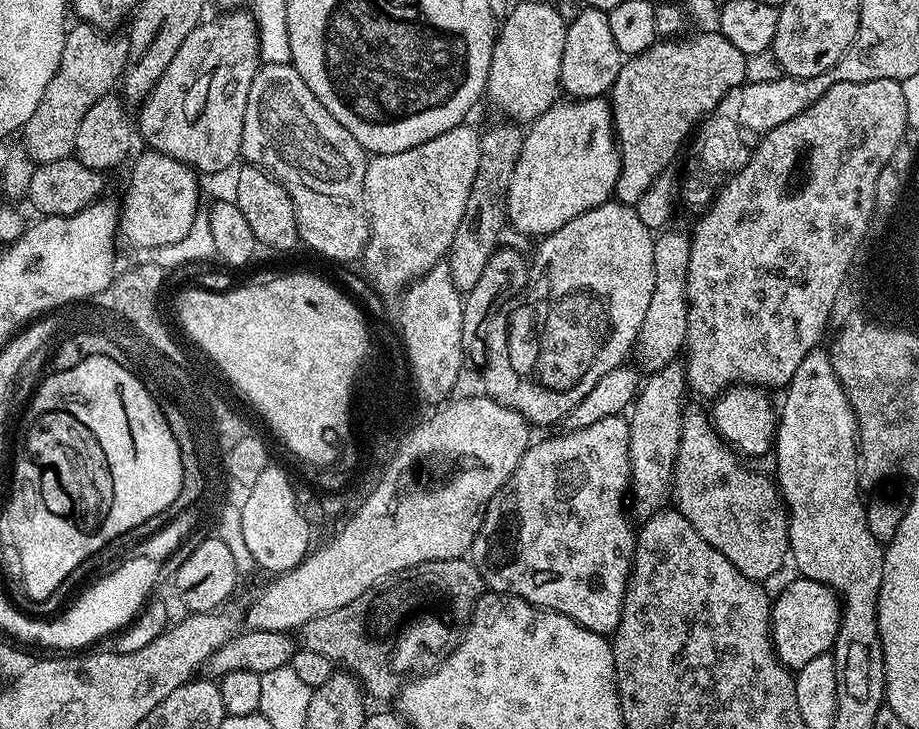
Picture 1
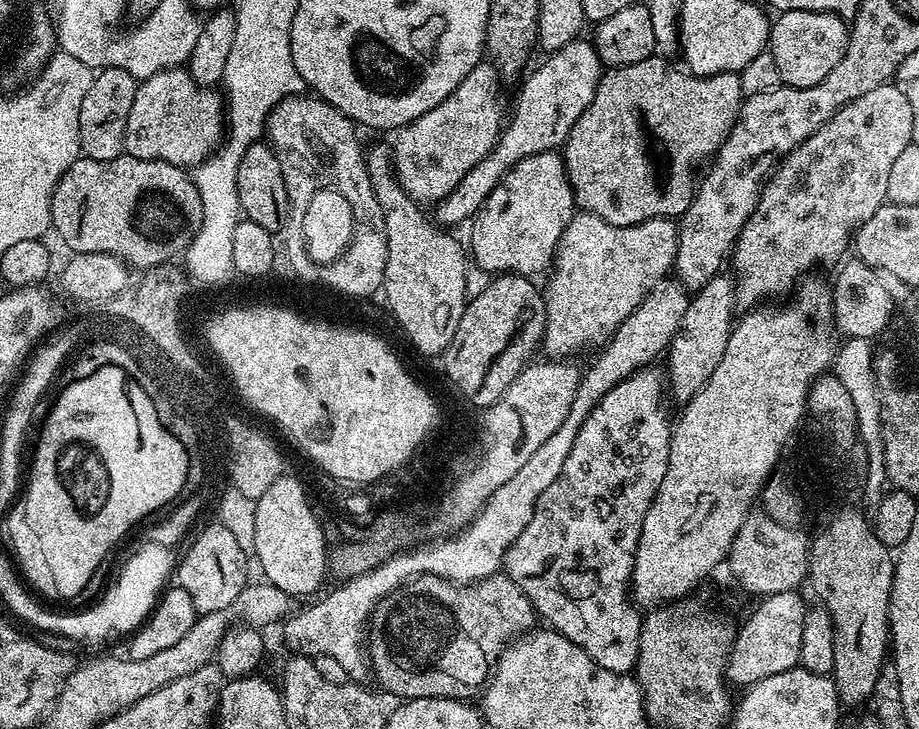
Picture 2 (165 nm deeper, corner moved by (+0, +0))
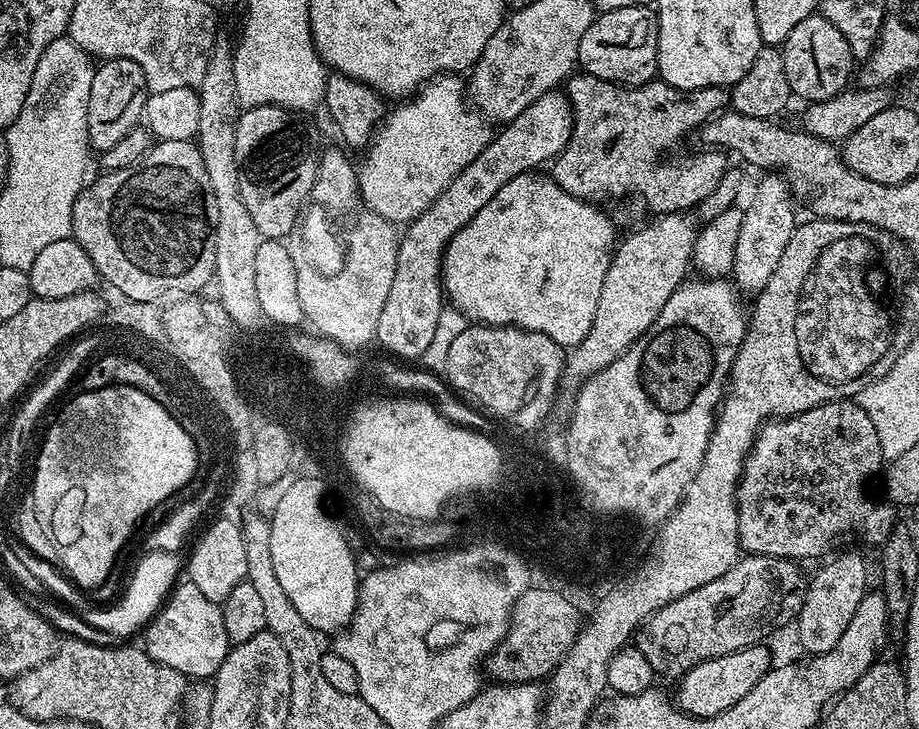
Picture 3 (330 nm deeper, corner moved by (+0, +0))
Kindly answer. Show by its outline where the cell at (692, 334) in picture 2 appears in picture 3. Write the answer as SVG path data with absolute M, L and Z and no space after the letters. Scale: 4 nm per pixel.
M764 174L752 201L744 208L742 230L738 230L738 246L734 250L731 279L741 293L758 294L766 286L770 274L778 266L778 258L782 258L782 250L786 250L786 242L796 232L798 219L792 209L794 197L788 181L780 174Z

